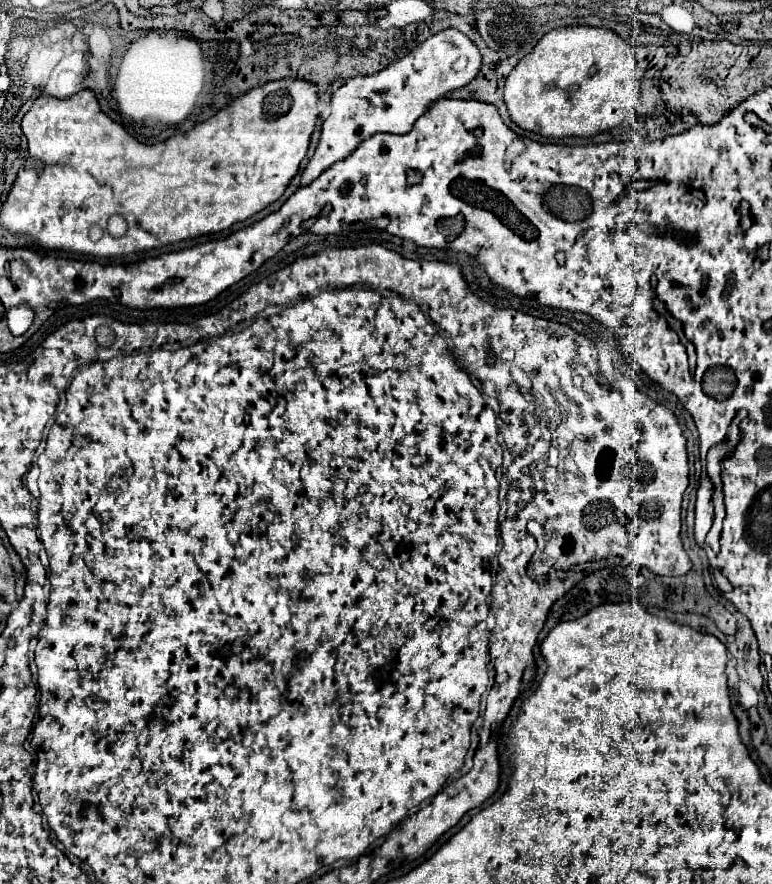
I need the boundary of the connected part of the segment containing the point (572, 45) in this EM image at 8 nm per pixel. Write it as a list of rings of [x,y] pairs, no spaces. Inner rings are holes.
[[[573,25],[573,27],[559,27],[559,29],[553,29],[549,31],[543,39],[539,39],[539,43],[533,47],[531,53],[527,53],[517,65],[515,69],[509,73],[507,81],[505,81],[505,105],[507,105],[507,111],[513,119],[515,125],[519,125],[521,129],[527,129],[527,131],[535,131],[535,133],[541,133],[545,137],[591,137],[595,133],[601,133],[605,129],[613,129],[617,125],[621,125],[625,119],[633,117],[635,115],[635,105],[641,101],[641,87],[639,87],[639,81],[641,81],[641,69],[637,65],[637,59],[635,59],[635,53],[633,53],[633,47],[623,39],[619,37],[615,31],[611,29],[605,29],[605,27],[587,27],[587,25]]]

